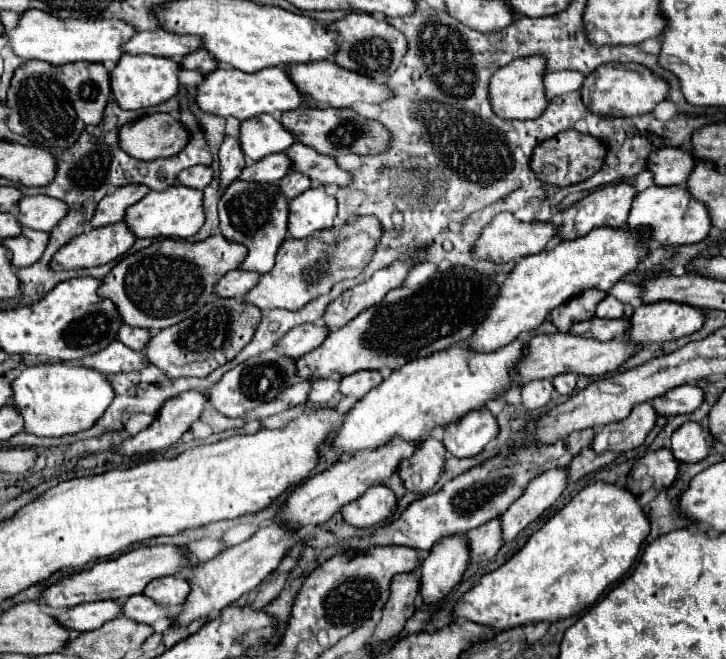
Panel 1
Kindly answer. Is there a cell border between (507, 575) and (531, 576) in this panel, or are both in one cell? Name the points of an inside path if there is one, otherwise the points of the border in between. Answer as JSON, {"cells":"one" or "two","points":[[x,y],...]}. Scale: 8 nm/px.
{"cells":"one","points":[[519,576]]}

